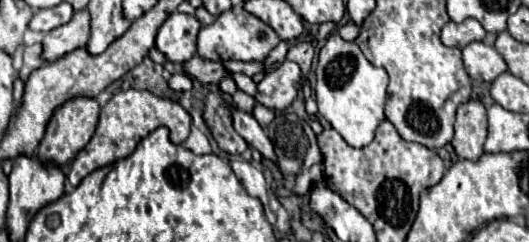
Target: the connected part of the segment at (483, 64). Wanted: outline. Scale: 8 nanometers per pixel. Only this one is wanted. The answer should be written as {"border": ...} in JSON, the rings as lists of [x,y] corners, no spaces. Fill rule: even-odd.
{"border":[[[474,41],[462,49],[462,59],[468,75],[476,81],[494,81],[500,73],[508,71],[504,57],[480,41]]]}

